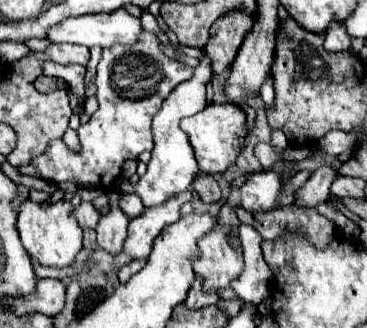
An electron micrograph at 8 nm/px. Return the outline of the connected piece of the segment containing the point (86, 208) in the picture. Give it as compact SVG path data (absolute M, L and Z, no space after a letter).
M85 201L73 209L73 215L77 217L81 229L95 229L95 225L99 221L99 213L93 207L93 203L85 203Z

